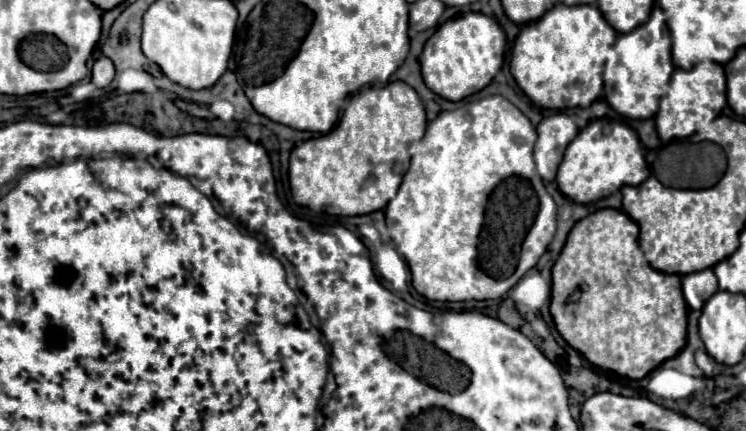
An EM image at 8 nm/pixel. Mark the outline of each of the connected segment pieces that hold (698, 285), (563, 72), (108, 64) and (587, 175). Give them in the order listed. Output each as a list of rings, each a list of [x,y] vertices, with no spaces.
[[[711,268],[701,270],[701,272],[693,272],[693,274],[685,274],[681,282],[683,282],[685,302],[693,310],[701,310],[703,304],[719,290],[717,276],[713,274]]]
[[[555,4],[539,20],[525,24],[515,40],[511,56],[511,74],[527,98],[549,110],[587,108],[603,90],[603,50],[611,46],[617,32],[609,26],[595,4]]]
[[[101,56],[99,60],[95,60],[93,64],[93,74],[91,74],[91,82],[97,86],[97,88],[105,88],[111,84],[115,76],[115,66],[113,62],[107,58],[107,56]]]
[[[593,120],[567,146],[563,162],[559,164],[559,190],[579,204],[591,204],[617,192],[621,186],[639,186],[647,178],[647,162],[641,152],[637,132],[615,120]]]

